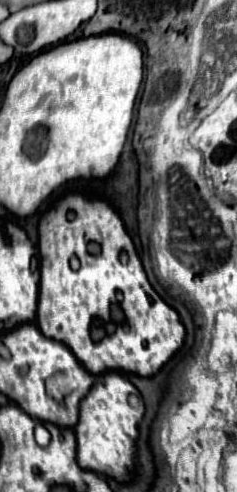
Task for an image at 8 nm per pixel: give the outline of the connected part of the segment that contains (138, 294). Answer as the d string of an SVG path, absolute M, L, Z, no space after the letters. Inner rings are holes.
M79 193L61 199L51 213L43 215L39 223L39 259L41 283L37 325L43 335L67 345L89 373L99 375L103 371L131 371L139 377L151 377L183 345L185 327L177 311L169 307L147 281L147 275L137 257L133 241L123 227L123 221L107 203L89 201ZM121 253L129 255L127 263L119 261ZM71 257L77 257L81 261L79 271L71 271ZM113 307L119 307L123 317L115 317Z

